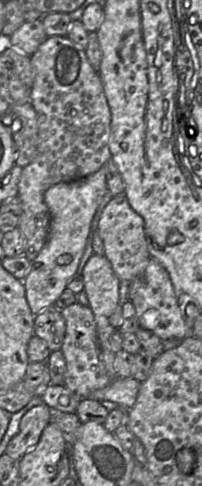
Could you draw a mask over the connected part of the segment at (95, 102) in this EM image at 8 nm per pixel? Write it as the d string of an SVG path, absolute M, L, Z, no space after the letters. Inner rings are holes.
M66 35L46 36L30 60L34 72L30 100L38 118L37 149L34 159L22 168L17 196L22 203L18 228L25 238L24 255L32 262L50 233L45 191L61 182L85 178L111 159L111 111L99 72L92 67L85 49Z

